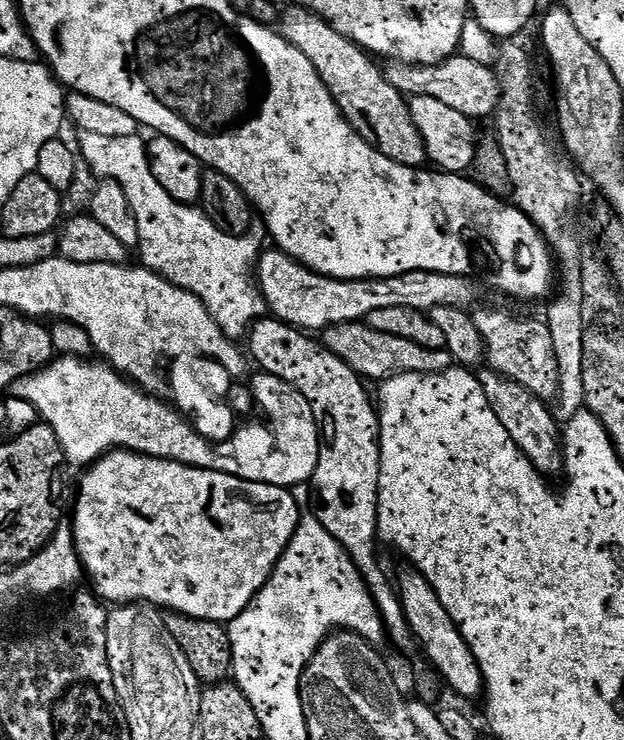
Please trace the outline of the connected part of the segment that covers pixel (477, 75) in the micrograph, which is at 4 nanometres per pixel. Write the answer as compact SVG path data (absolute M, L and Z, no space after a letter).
M457 54L440 64L397 64L389 63L384 68L384 77L405 98L425 96L438 98L446 106L466 114L473 122L480 122L483 116L491 117L500 101L500 77L491 67L479 65L470 58Z

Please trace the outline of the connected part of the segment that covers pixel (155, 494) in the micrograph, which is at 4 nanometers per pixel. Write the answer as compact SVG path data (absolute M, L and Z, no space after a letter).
M113 450L108 453L107 456L101 456L95 464L91 465L87 469L88 472L84 476L84 481L80 484L80 497L75 497L74 508L76 504L76 524L74 523L74 531L76 533L76 549L80 555L80 566L85 573L88 572L92 575L91 587L94 589L95 595L99 597L101 601L107 602L112 606L119 606L122 604L138 604L146 603L151 604L161 610L167 610L168 612L177 612L178 614L186 614L190 618L202 618L203 620L209 620L215 624L227 625L234 618L238 618L243 612L250 606L250 602L256 599L256 595L262 590L262 586L266 586L266 582L272 576L272 571L276 569L276 563L282 558L282 554L288 549L288 544L294 538L296 533L296 527L300 525L300 518L302 515L302 508L296 505L296 500L291 491L286 488L279 488L278 486L270 486L269 484L263 484L262 482L250 482L249 480L243 480L242 478L234 478L230 474L222 474L221 472L215 472L214 470L206 470L205 468L195 468L194 466L186 466L182 462L177 460L167 460L166 458L154 458L153 456L147 456L145 452L125 452L123 450Z

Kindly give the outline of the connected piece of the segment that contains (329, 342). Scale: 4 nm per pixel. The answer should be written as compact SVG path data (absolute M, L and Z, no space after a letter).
M366 322L355 324L337 324L334 328L325 328L322 343L335 356L342 358L350 370L354 370L365 381L383 382L398 374L418 374L419 372L444 372L453 367L452 355L447 348L430 350L418 346L418 342L406 342L406 338L394 338L394 334L382 334Z

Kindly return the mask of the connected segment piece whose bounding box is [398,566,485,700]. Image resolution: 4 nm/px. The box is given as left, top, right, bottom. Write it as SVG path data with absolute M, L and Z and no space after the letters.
M404 566L400 572L400 584L398 580L398 591L404 613L410 622L415 643L419 647L420 644L424 647L429 662L433 664L429 665L434 669L437 677L443 683L445 680L462 699L476 700L479 696L481 699L485 695L482 670L478 666L467 640L462 638L454 618L450 618L446 606L442 606L442 598L438 598L434 586L430 586L430 582L418 569Z

